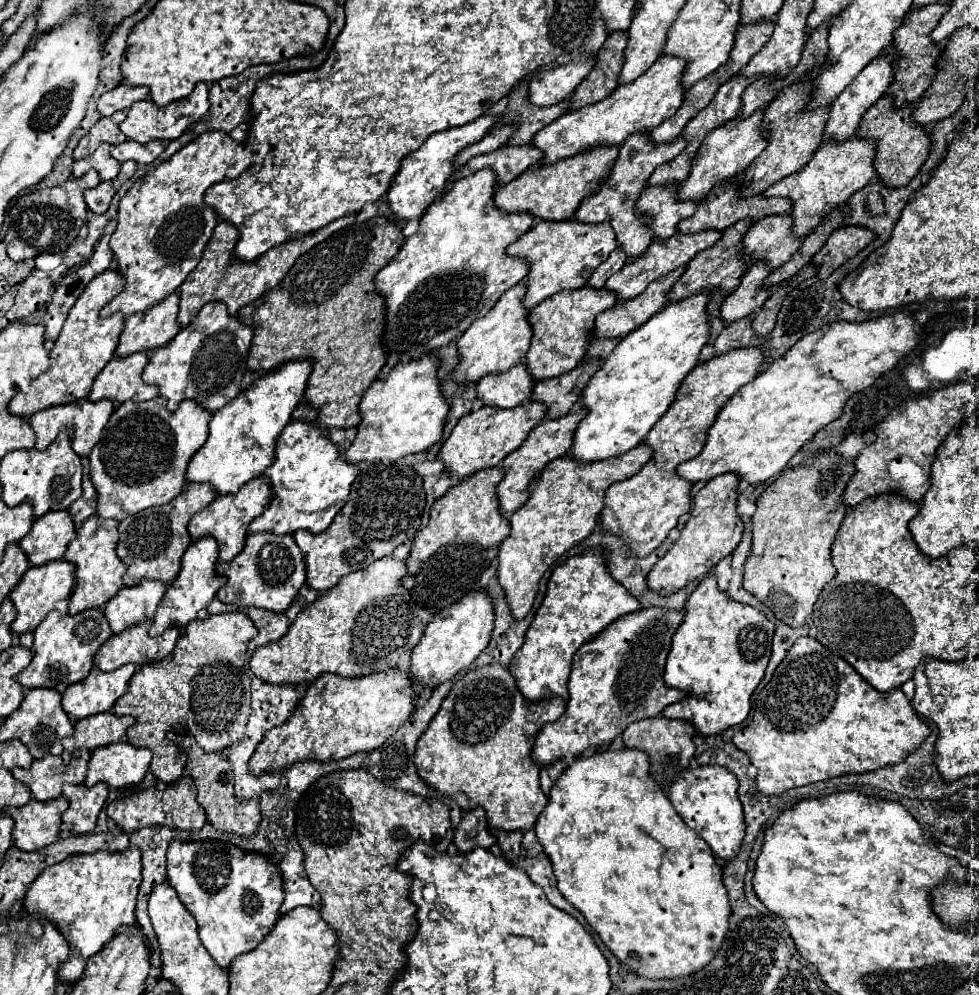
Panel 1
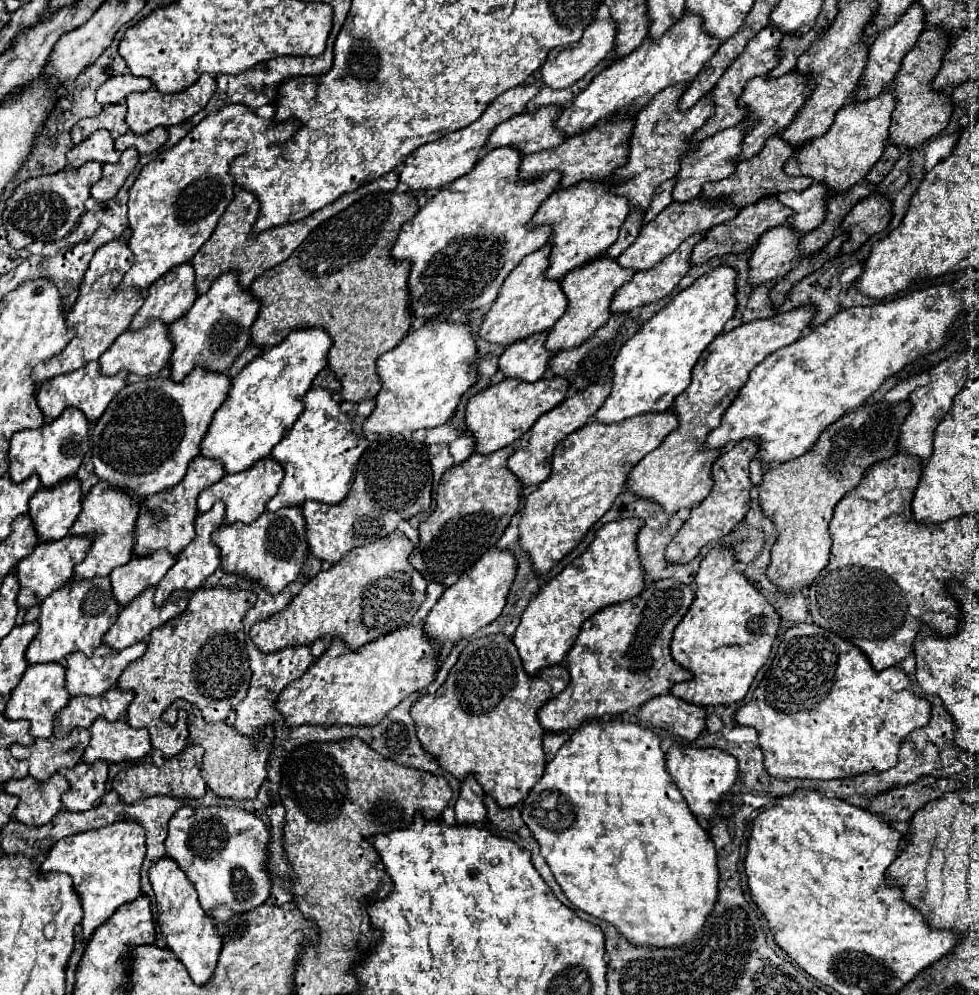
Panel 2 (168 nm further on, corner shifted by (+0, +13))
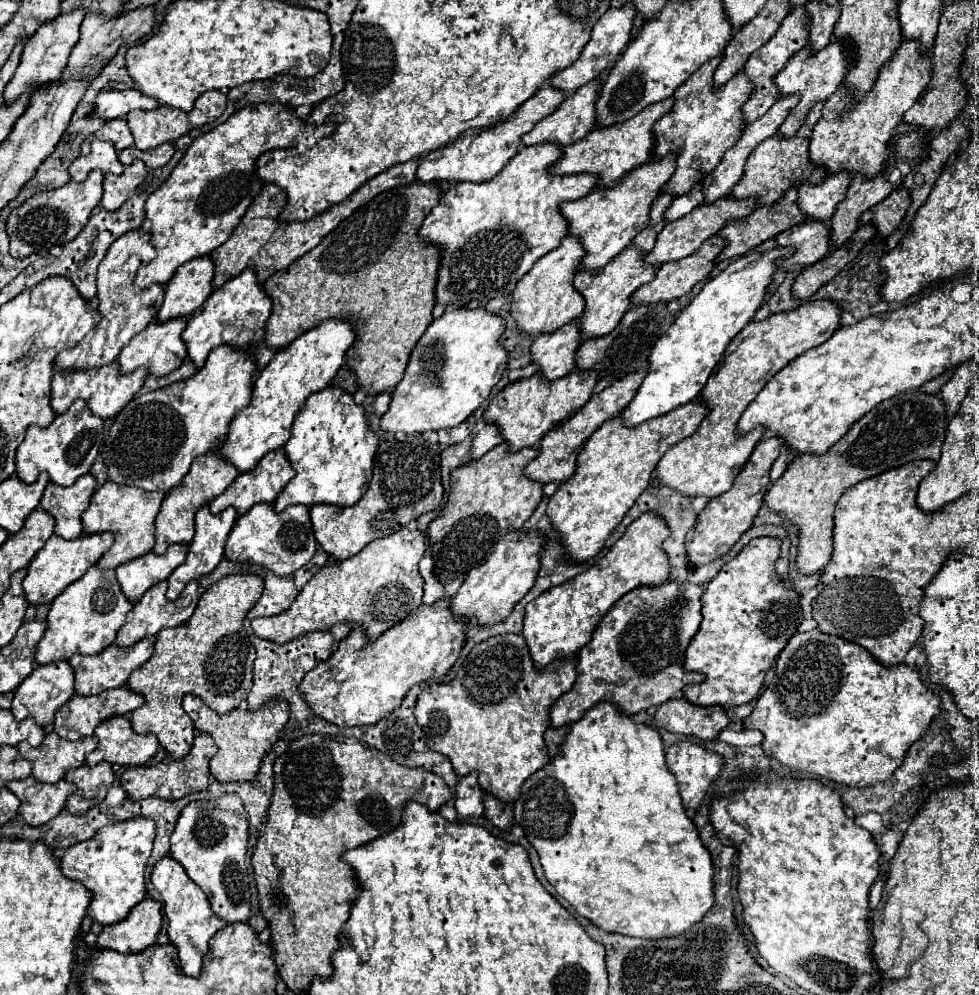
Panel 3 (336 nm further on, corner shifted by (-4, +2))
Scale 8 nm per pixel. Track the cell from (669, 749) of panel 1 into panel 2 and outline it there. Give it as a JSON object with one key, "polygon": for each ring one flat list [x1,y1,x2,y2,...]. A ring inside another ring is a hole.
{"polygon":[[672,694,658,696,648,700,636,712,638,722,652,724,654,728,662,728,670,736,678,736,684,742,696,740,696,736,704,730,706,710,696,704,688,704]]}

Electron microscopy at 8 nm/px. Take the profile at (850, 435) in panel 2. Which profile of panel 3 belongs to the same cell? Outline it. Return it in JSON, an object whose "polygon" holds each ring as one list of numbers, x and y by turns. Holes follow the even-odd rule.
{"polygon":[[916,389,876,405,876,409,856,421,848,433,832,449,828,449,828,453,820,457,812,457,812,453,794,457,784,475,766,493,764,501,772,511,798,525,800,545,796,563,800,573,812,575,824,569,832,559,834,507,846,487,916,459,938,461,946,427,948,415,942,397]]}

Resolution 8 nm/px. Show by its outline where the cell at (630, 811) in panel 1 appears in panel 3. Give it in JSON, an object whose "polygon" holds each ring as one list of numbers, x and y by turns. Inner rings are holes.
{"polygon":[[600,703,600,705,594,705,592,709,588,709,588,713,584,713,584,717,580,721,576,721,572,725,572,729,568,731,568,735,564,737,564,745,560,747,560,753,556,753,556,757,550,759,550,763,546,767,542,767,532,777,528,777,528,781,524,781,524,785,520,789,520,797,514,801,514,819,524,829,530,845,538,851,544,875,554,885,556,893,560,897,564,897,580,915,584,915,586,919,590,919,594,925,598,925,604,931,622,933,622,935,630,935,630,937,642,937,642,939,674,937,674,935,690,929,714,905,712,859,710,859,710,853,704,849,694,823,686,815,686,809,678,795,676,779,666,767,664,743,662,743,660,733,646,723,636,723,630,715,624,715,612,703]]}

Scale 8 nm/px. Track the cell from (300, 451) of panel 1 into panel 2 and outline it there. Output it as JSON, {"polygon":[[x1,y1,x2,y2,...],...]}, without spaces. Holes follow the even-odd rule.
{"polygon":[[312,388,304,396,304,412,294,422,290,434,272,450,272,458,284,468,284,480,278,494,266,504,266,510,276,512,284,506,300,508,308,500,322,504,338,504,352,486,352,476,358,458,368,446,368,440,354,434,350,418,340,410,340,402,322,388]]}

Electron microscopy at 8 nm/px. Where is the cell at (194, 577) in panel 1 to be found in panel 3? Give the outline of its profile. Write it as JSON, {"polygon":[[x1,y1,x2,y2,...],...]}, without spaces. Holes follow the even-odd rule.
{"polygon":[[200,507,196,511,196,533,194,533,194,539,192,539,192,545,188,545,188,555,186,555,186,561,174,569,174,573,168,577,168,593,166,597,170,601,174,601,186,587,188,581,192,579,198,579,202,575,208,575,224,557,224,545,226,545,226,537,236,521,236,509,224,509,222,513,218,515,212,515,208,511,208,507]]}

